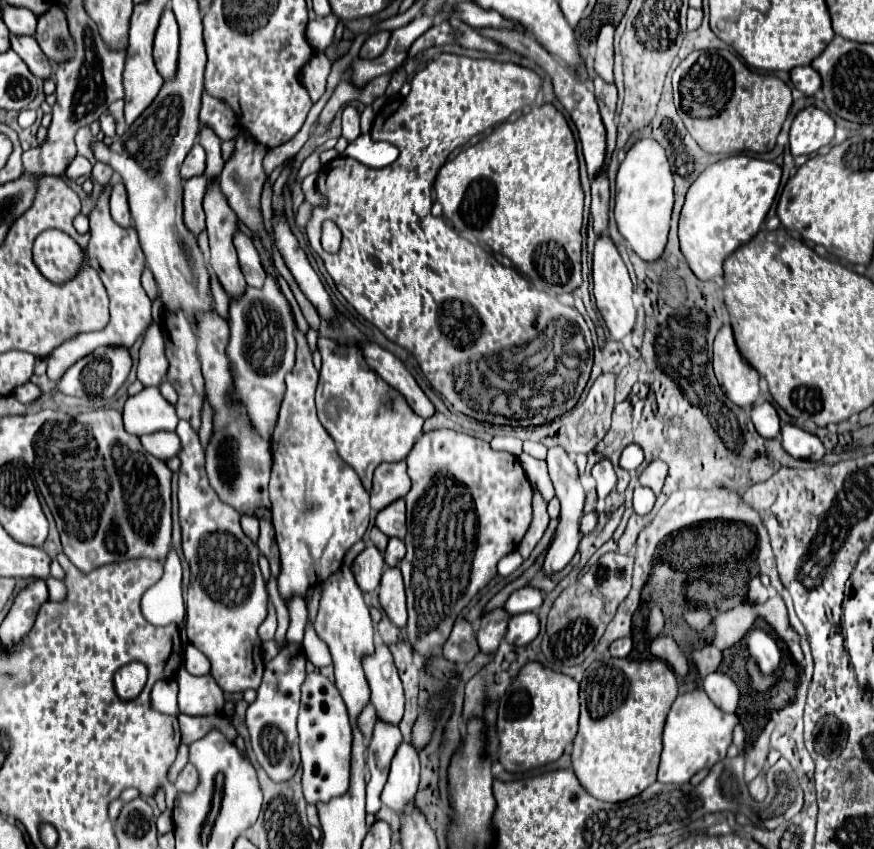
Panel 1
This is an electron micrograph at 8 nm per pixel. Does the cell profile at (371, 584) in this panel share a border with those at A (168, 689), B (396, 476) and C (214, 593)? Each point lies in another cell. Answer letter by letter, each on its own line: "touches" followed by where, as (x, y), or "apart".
A: apart
B: apart
C: apart

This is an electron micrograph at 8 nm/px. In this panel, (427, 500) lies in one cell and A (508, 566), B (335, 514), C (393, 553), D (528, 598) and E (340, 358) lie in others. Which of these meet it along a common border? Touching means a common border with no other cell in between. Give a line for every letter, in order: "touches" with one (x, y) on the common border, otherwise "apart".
A: touches (502, 558)
B: apart
C: touches (405, 552)
D: apart
E: touches (412, 447)

